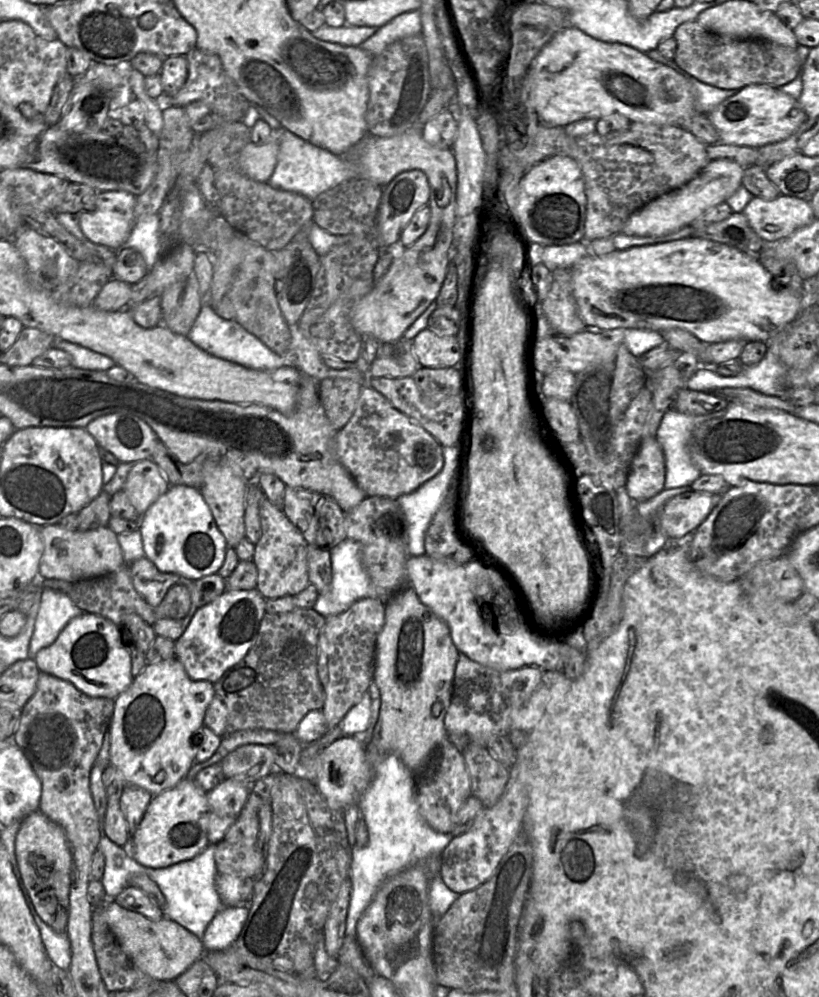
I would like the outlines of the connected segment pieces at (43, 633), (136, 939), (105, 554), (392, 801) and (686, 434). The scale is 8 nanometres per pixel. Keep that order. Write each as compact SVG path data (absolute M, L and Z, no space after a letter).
M43 588L40 607L29 644L28 658L35 658L43 648L53 644L65 626L83 614L69 596L50 588Z
M114 899L104 904L105 917L121 948L137 969L154 980L174 981L206 952L200 938L166 917L150 920L121 907Z
M58 525L40 528L44 551L40 559L39 579L77 582L112 573L126 565L117 535L107 526L94 530L65 530Z
M397 755L370 758L370 764L373 778L358 803L369 839L365 846L351 847L352 892L346 919L346 936L351 937L357 937L358 920L388 878L431 855L441 855L454 837L434 830L422 819L415 798L415 776Z
M671 407L667 410L656 435L665 458L664 490L691 487L702 475L690 456L689 446L693 433L701 423L724 413L725 409L694 416L680 413Z

